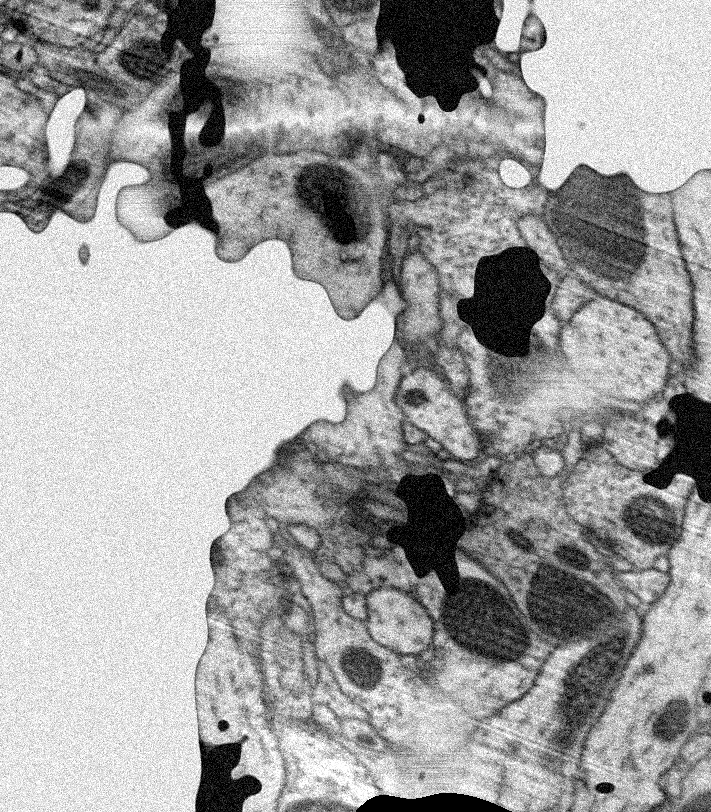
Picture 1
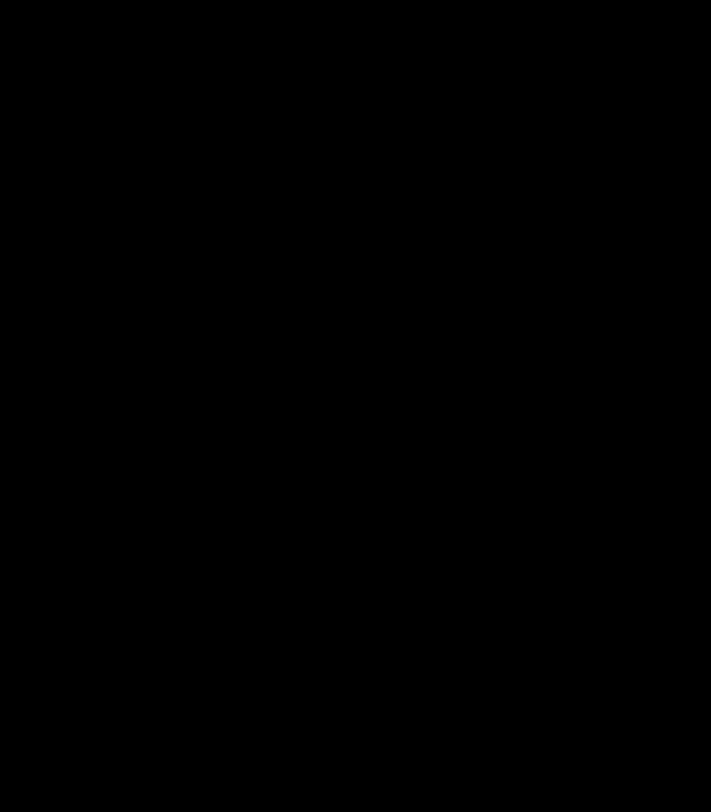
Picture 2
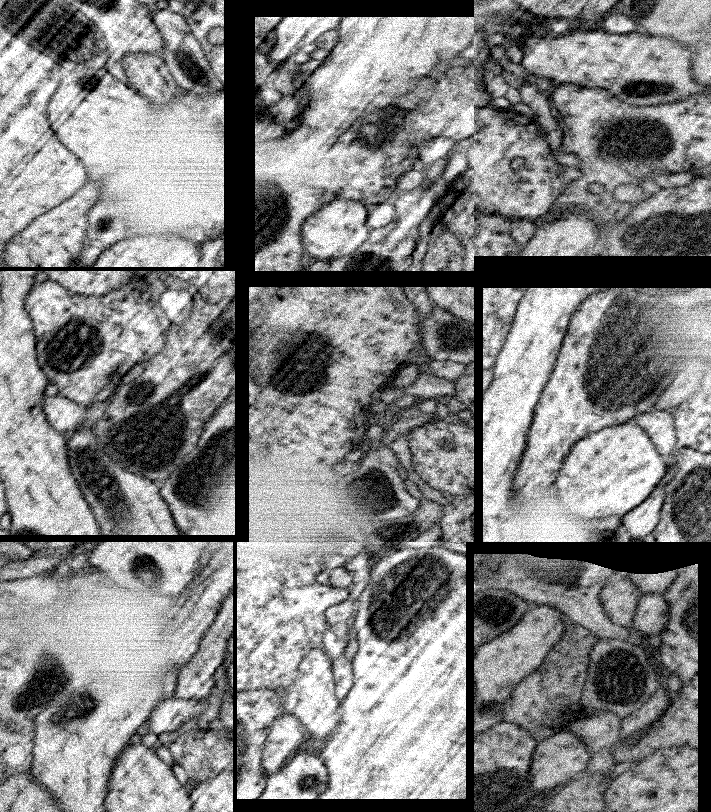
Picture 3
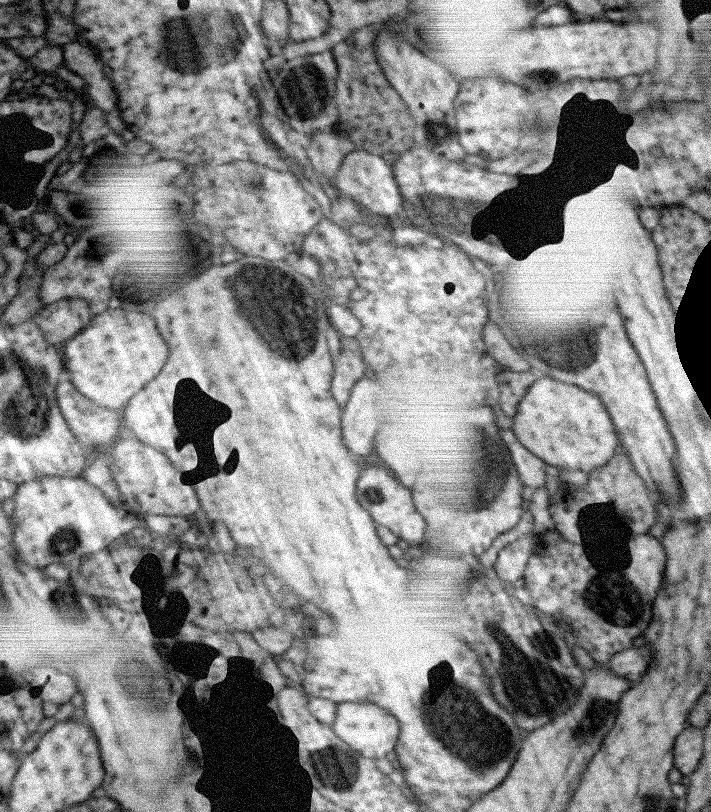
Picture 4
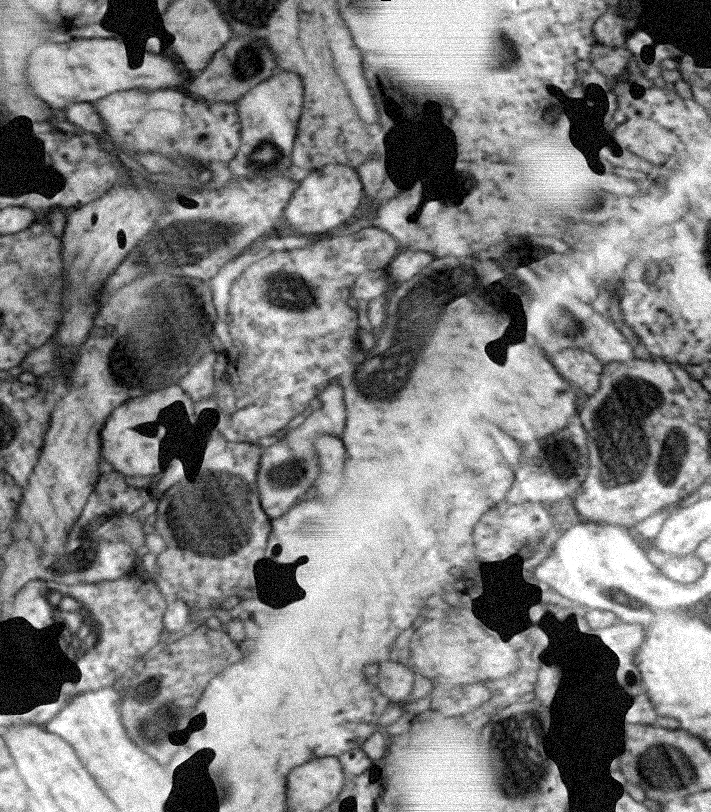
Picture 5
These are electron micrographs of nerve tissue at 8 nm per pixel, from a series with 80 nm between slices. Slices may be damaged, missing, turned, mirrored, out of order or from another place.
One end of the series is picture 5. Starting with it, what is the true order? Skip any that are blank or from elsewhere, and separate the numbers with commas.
5, 4, 3, 1

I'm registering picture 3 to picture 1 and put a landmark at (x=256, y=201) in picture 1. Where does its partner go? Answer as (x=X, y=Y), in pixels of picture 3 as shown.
(x=5, y=70)

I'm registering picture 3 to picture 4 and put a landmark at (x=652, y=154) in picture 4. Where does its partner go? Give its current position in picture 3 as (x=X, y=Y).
(x=524, y=162)

